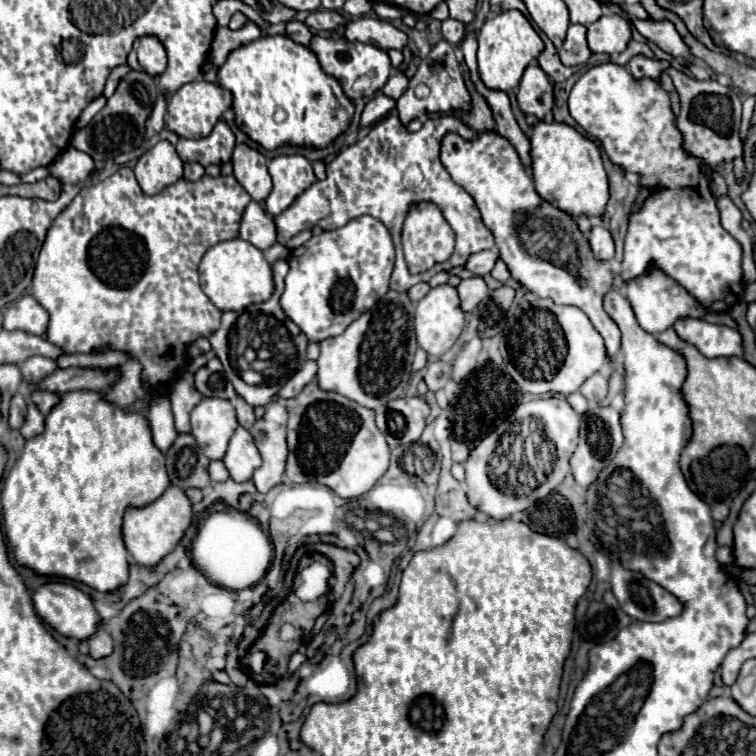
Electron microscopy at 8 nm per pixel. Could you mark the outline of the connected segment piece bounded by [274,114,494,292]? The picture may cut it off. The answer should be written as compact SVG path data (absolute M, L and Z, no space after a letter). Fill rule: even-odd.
M396 114L386 116L384 120L372 126L366 138L346 148L336 160L332 160L326 166L328 174L326 180L316 180L308 190L304 190L294 200L294 204L288 210L280 214L280 220L278 216L274 218L278 228L278 242L286 244L298 232L310 230L314 226L320 226L322 230L336 230L342 228L352 218L364 214L374 216L382 220L384 226L390 230L396 246L396 266L390 280L390 288L396 292L408 292L408 288L412 288L414 284L428 282L436 274L436 272L424 272L412 276L406 268L404 254L400 248L400 232L406 220L406 212L410 210L412 204L418 202L436 204L442 210L442 214L448 218L448 224L456 234L456 250L452 258L446 264L442 264L442 270L450 270L452 266L464 266L468 262L468 256L494 248L494 236L484 226L476 202L468 192L464 192L464 188L454 184L454 180L448 176L448 170L440 162L440 140L444 140L448 132L456 132L468 142L476 138L476 134L454 116L428 118L418 132L408 132L408 128L400 122ZM410 164L416 164L422 172L420 186L404 186L404 172Z

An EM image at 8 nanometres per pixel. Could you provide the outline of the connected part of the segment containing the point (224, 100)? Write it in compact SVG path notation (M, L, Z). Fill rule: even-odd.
M194 80L190 84L184 84L180 90L174 92L174 96L170 96L166 110L166 128L176 132L180 138L204 138L230 108L232 94L226 88L206 80Z

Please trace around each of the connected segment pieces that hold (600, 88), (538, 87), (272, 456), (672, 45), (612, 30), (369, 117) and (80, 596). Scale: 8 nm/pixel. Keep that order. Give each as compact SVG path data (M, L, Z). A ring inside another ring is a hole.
M608 62L594 66L580 76L570 92L568 106L578 126L588 136L600 140L612 164L620 166L624 172L636 174L638 186L650 190L650 196L642 202L640 210L630 216L628 222L622 280L628 282L636 276L642 276L648 272L648 268L652 268L652 264L656 264L656 268L682 284L706 310L730 310L740 300L744 290L742 246L720 224L720 210L708 186L712 170L704 164L704 160L696 160L696 156L688 156L688 152L684 152L680 128L676 126L676 114L670 104L670 94L656 80L632 80L628 68Z
M532 62L518 86L518 106L524 114L546 120L554 106L554 86L548 76L542 72L538 62Z
M270 402L266 406L264 418L256 420L256 424L250 428L254 444L262 454L262 466L254 472L252 482L254 486L258 486L258 492L262 494L282 484L288 456L286 422L288 422L286 408L280 402Z
M630 18L630 20L646 40L654 42L658 48L662 48L664 52L674 56L682 66L686 66L686 68L690 66L690 60L692 60L690 48L684 44L684 40L680 38L680 34L676 32L676 28L670 22L638 20L638 18Z
M612 14L602 16L588 26L588 46L592 52L620 54L630 42L630 24L626 18Z
M376 94L372 100L368 100L364 112L362 112L362 120L360 124L362 126L368 126L368 124L374 124L378 122L380 118L384 118L386 114L390 114L392 110L396 108L396 102L384 94Z
M48 582L40 586L40 590L36 590L34 594L34 610L56 632L60 632L66 638L76 638L78 642L92 638L98 632L102 622L92 598L82 590L74 588L72 584L64 584L64 582Z

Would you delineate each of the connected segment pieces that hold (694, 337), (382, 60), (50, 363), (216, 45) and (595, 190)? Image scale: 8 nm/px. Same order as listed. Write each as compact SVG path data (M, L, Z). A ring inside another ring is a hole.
M686 318L676 322L676 332L682 340L694 344L702 354L742 356L742 338L738 330L728 326Z
M314 36L312 42L310 42L310 50L318 56L318 62L320 66L324 68L326 74L334 76L340 86L344 88L344 94L348 98L370 98L374 96L388 80L390 72L392 72L392 64L390 64L390 56L372 46L372 44L362 44L362 42L348 42L346 38L320 38L320 36ZM366 76L370 80L370 86L366 90L354 90L354 82L358 78Z
M32 356L24 364L20 364L20 370L26 382L38 382L40 378L52 374L56 368L58 368L56 362L46 356Z
M248 22L242 30L230 30L230 28L216 28L214 32L214 40L212 40L212 46L210 46L210 54L212 54L212 60L204 64L204 68L214 68L214 66L222 66L224 60L230 56L230 52L234 52L236 48L244 46L244 44L250 44L254 40L258 40L262 36L262 30Z
M538 122L530 136L532 142L532 176L536 184L536 192L548 200L552 206L562 208L568 216L602 216L606 204L610 200L608 176L602 166L602 156L598 146L584 138L580 132L570 128L568 124L546 124Z

